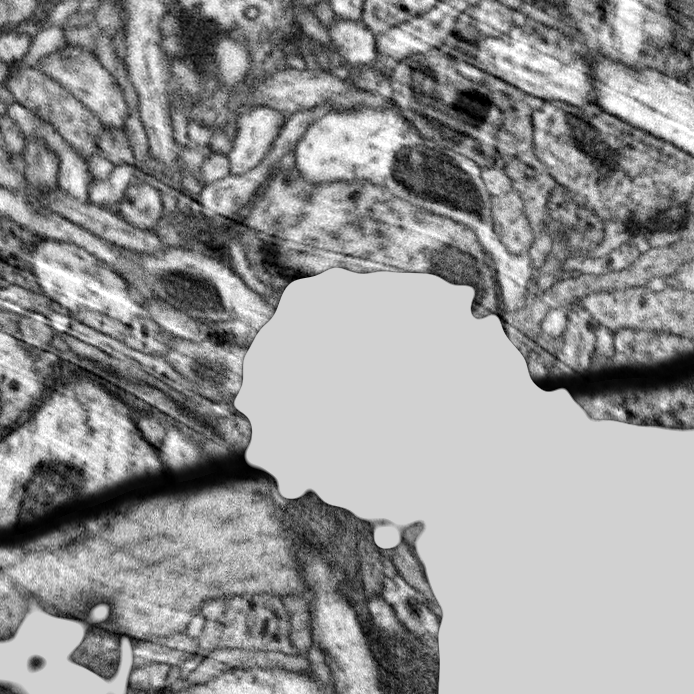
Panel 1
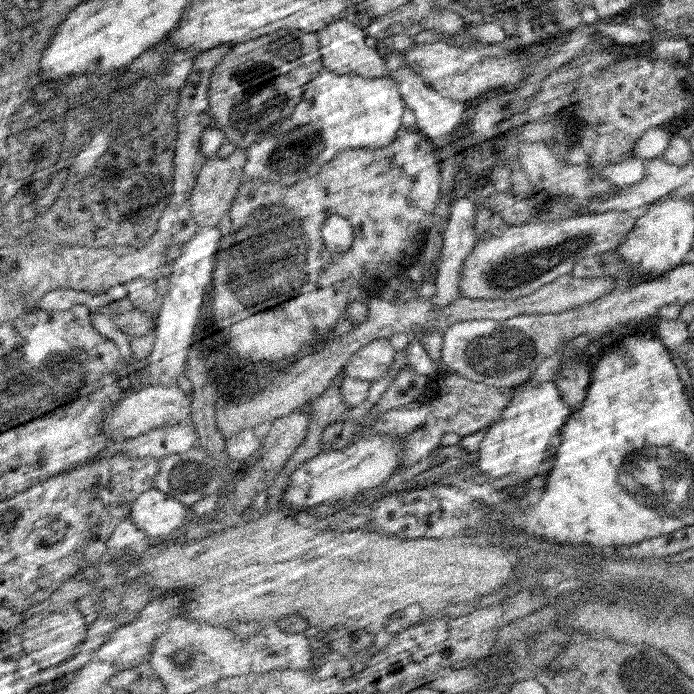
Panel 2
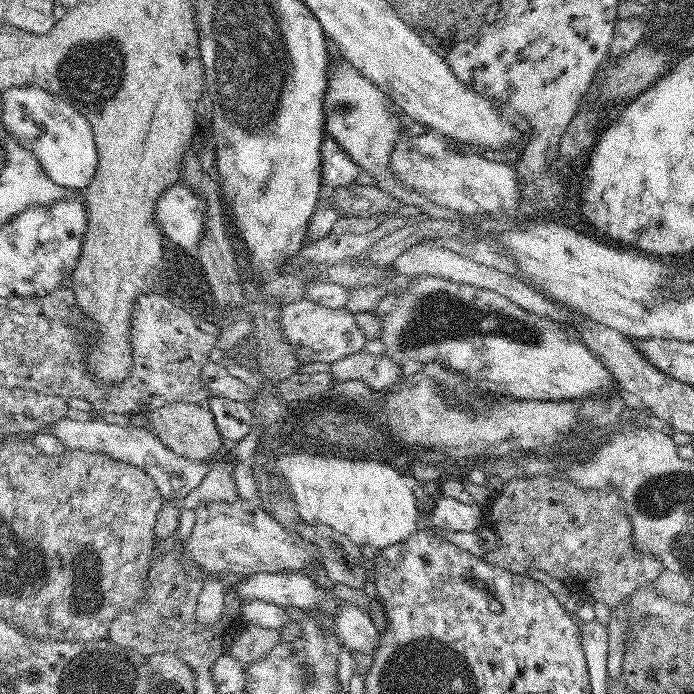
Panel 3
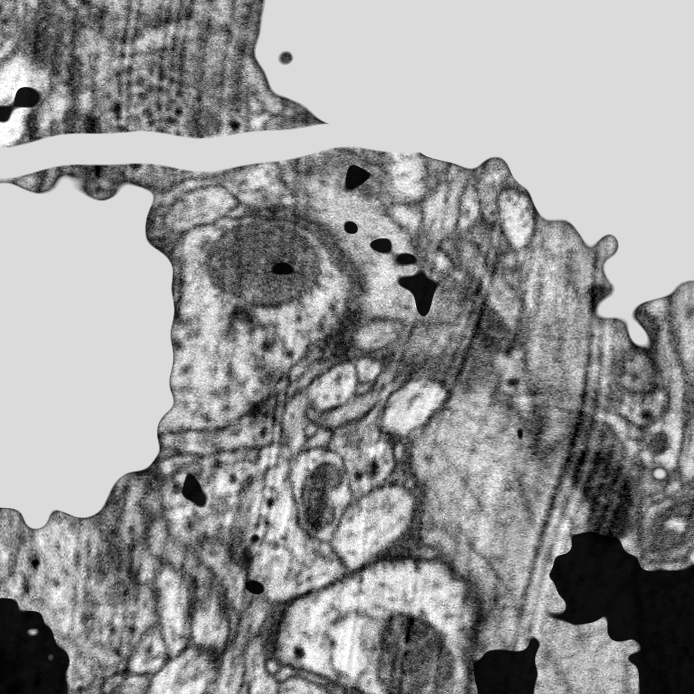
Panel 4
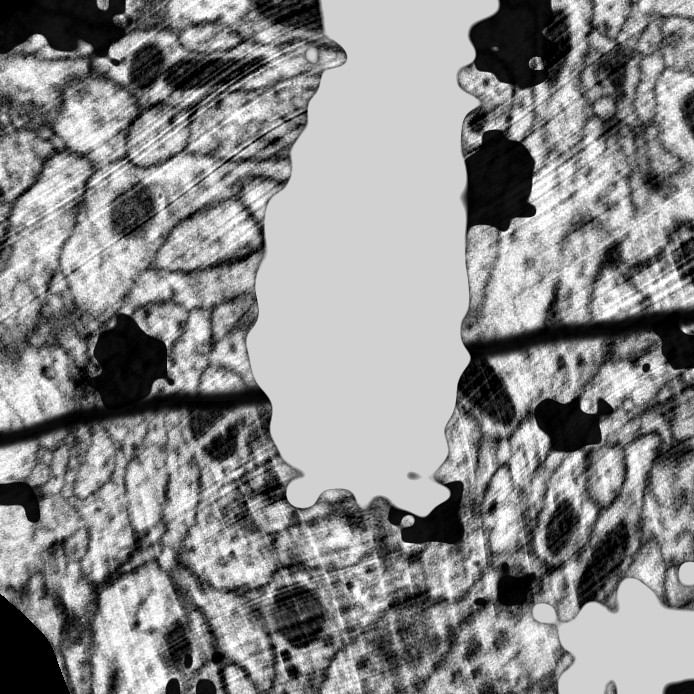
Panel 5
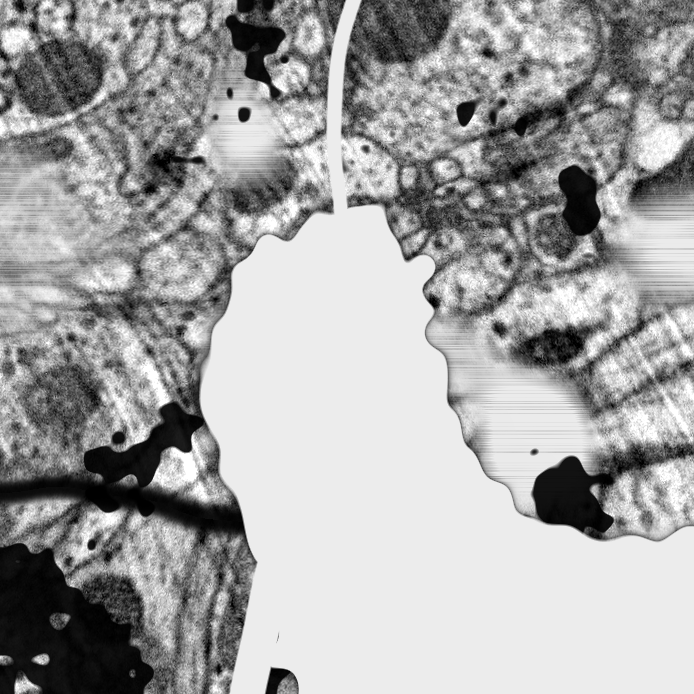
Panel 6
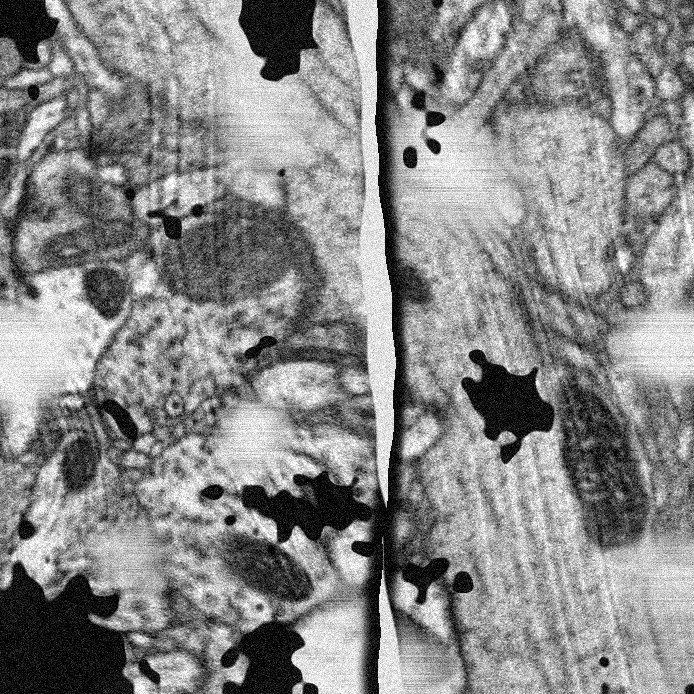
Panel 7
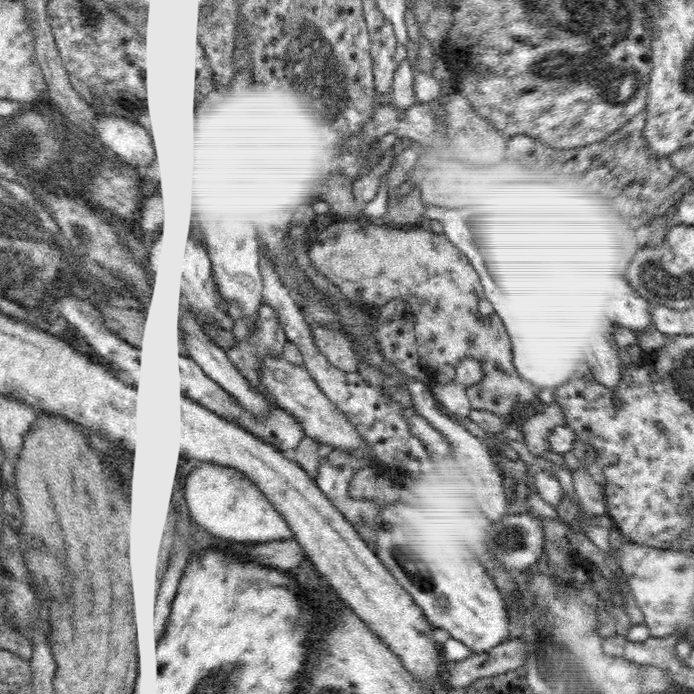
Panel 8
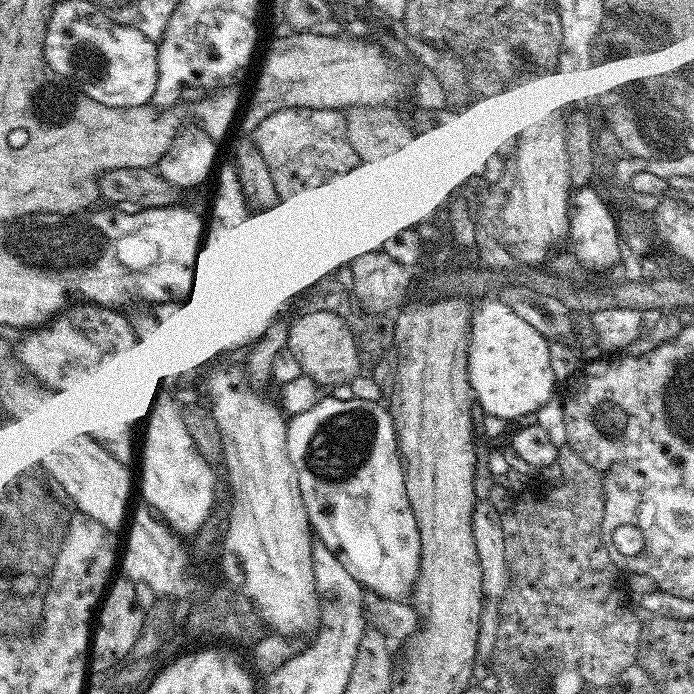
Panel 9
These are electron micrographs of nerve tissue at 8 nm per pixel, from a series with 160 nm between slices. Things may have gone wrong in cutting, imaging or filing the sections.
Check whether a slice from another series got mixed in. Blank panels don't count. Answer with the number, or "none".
5

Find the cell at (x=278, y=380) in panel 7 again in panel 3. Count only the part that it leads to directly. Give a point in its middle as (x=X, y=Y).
(x=321, y=335)

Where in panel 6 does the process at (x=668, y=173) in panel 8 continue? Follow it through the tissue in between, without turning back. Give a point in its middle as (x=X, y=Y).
(x=166, y=95)

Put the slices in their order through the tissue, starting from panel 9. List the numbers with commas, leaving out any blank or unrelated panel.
9, 3, 6, 8, 1, 2, 4, 7

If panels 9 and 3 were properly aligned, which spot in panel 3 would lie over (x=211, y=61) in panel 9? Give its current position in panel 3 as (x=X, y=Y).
(x=57, y=229)

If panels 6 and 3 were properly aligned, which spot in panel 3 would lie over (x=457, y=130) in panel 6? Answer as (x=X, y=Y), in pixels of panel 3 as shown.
(x=476, y=570)

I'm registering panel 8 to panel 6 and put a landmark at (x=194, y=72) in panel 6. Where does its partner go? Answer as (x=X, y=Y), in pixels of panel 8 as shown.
(x=629, y=200)

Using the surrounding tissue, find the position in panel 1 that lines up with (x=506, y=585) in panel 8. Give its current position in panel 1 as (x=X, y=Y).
(x=100, y=253)

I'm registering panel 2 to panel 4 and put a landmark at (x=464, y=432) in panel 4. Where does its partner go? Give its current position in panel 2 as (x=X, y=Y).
(x=423, y=490)

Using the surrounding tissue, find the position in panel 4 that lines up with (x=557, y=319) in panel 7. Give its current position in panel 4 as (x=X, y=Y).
(x=560, y=344)

